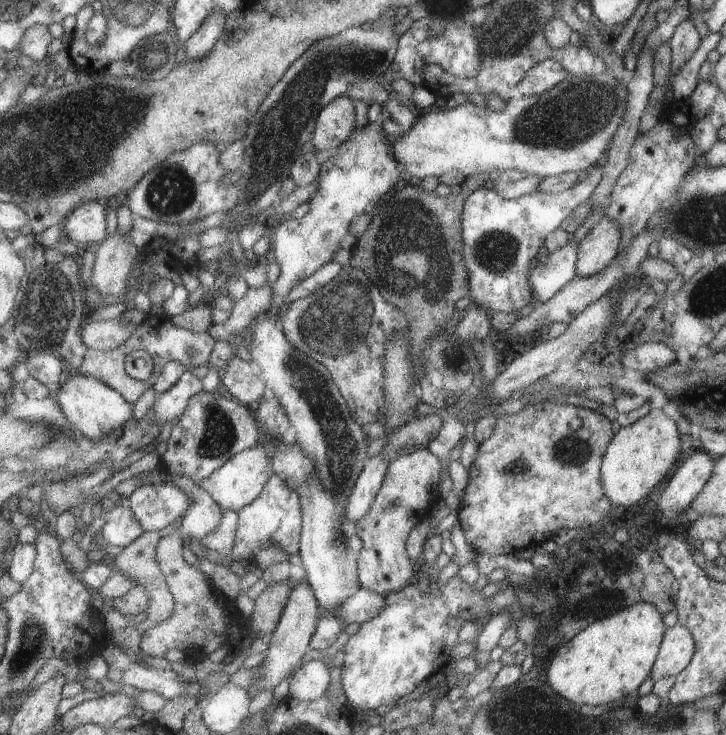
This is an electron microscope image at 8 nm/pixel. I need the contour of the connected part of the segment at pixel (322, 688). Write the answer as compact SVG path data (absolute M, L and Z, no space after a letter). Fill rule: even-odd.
M313 660L297 668L291 680L291 698L303 700L303 702L315 702L321 696L327 694L331 688L333 672L327 662Z

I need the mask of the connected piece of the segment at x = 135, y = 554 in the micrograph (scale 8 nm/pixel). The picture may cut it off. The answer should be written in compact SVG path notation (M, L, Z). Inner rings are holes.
M145 532L137 542L129 544L119 556L115 556L115 564L117 564L119 572L125 572L125 574L129 574L131 578L135 578L137 584L143 586L145 592L147 592L147 596L149 596L147 620L145 620L141 626L137 626L137 628L141 628L143 632L153 630L155 626L167 622L167 620L175 614L175 606L177 606L177 600L175 600L175 596L173 596L173 592L171 592L171 588L169 588L169 584L167 584L167 578L165 578L165 574L163 574L159 562L157 562L157 550L159 550L159 544L161 544L161 540L165 538L165 534L167 534L167 532Z

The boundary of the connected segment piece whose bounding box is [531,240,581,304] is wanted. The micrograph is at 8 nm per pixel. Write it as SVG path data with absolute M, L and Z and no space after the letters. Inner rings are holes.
M573 240L555 254L549 254L549 262L543 268L533 268L531 288L539 296L537 304L547 304L577 278L579 248L581 246Z

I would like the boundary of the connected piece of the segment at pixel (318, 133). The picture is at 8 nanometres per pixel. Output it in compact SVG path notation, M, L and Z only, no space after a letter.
M341 96L339 100L333 100L327 108L323 108L311 138L315 150L337 152L357 130L355 112L355 100L349 96Z

